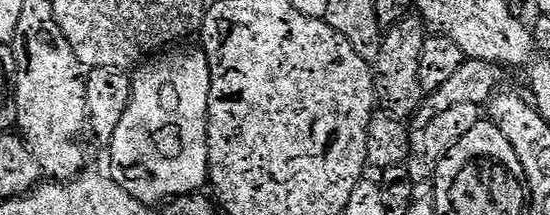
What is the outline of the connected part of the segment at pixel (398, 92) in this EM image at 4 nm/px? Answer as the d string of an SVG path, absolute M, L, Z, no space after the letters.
M419 16L402 19L384 35L380 55L376 57L374 63L374 77L379 105L393 118L411 119L426 97L420 83L420 61L422 46L428 37L430 34L426 29L426 23Z

